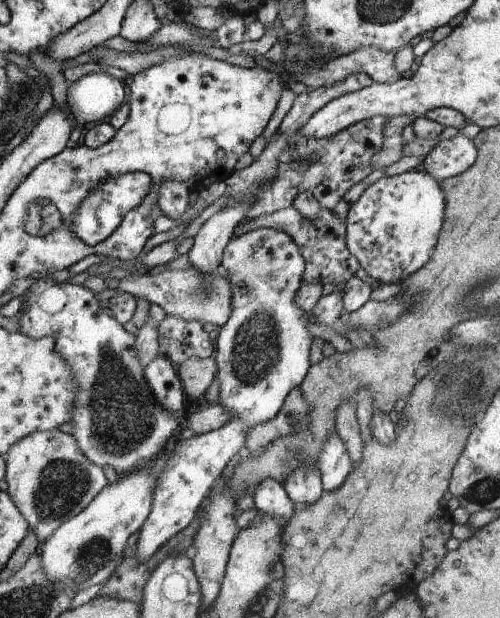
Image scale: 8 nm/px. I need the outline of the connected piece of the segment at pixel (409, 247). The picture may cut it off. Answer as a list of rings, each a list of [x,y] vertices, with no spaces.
[[[418,167],[401,175],[384,177],[372,183],[361,195],[358,202],[350,206],[347,221],[347,245],[350,252],[358,258],[361,268],[372,280],[379,283],[394,284],[406,280],[412,272],[426,266],[434,254],[444,224],[446,200],[441,183],[424,168]]]

